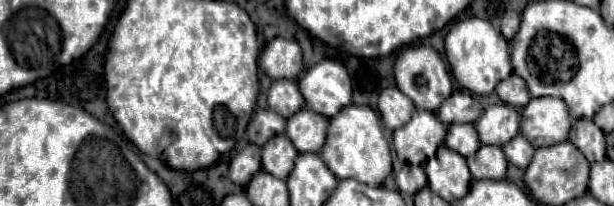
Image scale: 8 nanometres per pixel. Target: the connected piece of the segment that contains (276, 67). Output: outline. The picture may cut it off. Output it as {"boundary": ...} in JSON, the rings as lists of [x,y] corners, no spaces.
{"boundary":[[[274,38],[258,58],[258,66],[272,78],[294,80],[302,72],[302,50],[296,40]]]}

